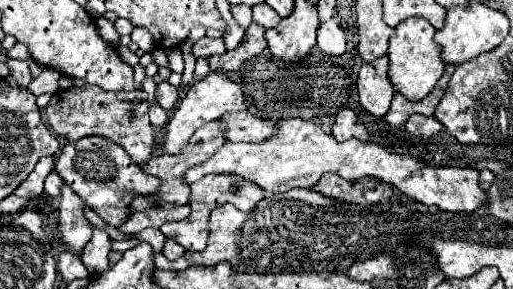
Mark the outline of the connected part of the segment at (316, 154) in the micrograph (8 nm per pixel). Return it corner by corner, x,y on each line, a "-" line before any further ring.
285,119
285,121
281,121
277,127
277,133
263,143
255,143
255,145
253,143
225,143
221,149
215,151
215,155
211,159
207,159
201,165
191,167
185,173
185,181
195,183
209,173
237,173
243,179
255,181
265,191
273,191
273,193
285,193
285,191
295,189
295,187
305,187
305,189
315,187
319,183
321,175
325,175
325,173
337,173
349,181
357,181
361,177
369,175
369,177
377,177
377,179
383,179
385,183
395,185
403,195
407,195
411,199
417,199
425,205
437,205
443,211
467,211
467,213
471,213
487,201
485,191
479,187
479,171
475,171
475,169
431,167
431,165
423,163
419,157
389,153
379,143
371,143
371,141
361,143
357,139
347,139
345,143
337,143
337,139
333,139
333,135
325,133
319,125
315,125
307,119

